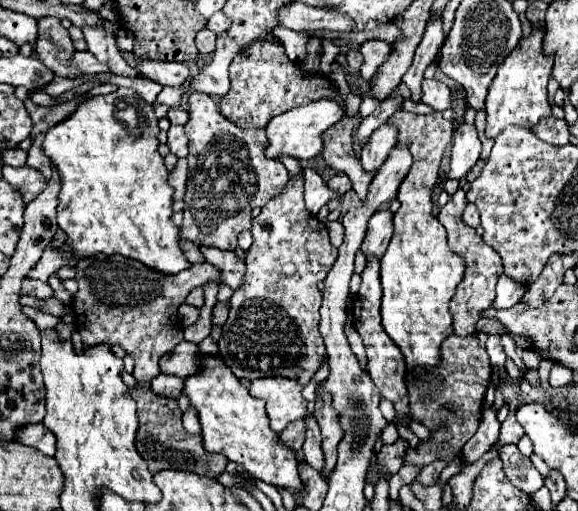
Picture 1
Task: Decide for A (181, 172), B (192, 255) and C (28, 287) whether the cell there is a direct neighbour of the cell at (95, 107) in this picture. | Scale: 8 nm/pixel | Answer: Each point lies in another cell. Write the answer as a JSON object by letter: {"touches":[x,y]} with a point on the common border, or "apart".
{"A":{"touches":[169,185]},"B":{"touches":[182,252]},"C":{"touches":[37,279]}}

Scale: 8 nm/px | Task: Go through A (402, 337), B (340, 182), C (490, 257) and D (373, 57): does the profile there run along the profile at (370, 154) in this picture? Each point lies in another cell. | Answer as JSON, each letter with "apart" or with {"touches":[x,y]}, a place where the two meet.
{"A":{"touches":[396,132]},"B":"apart","C":"apart","D":"apart"}

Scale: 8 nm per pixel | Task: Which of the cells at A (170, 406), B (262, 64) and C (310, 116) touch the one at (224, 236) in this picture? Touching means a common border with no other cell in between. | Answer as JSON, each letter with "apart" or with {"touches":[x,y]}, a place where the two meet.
{"A":"apart","B":{"touches":[235,123]},"C":{"touches":[265,148]}}

